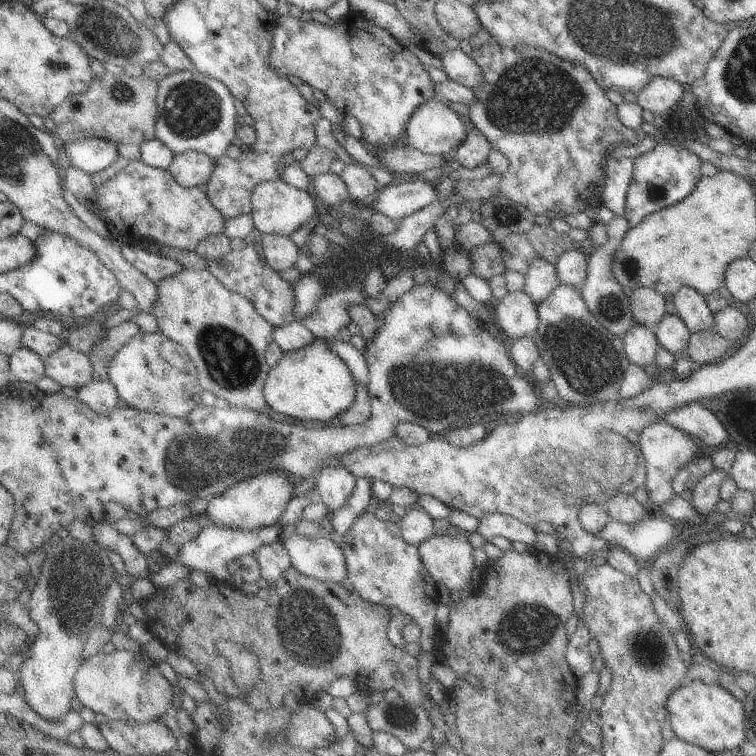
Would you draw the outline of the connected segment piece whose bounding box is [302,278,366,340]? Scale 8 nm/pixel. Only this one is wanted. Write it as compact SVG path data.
M363 280L345 290L328 292L319 300L317 312L302 323L314 333L316 339L338 338L340 328L347 327L353 321L351 309L364 305L366 300Z

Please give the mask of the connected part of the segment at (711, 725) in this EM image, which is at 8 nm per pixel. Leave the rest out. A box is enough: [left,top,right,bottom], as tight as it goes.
[667,679,747,754]

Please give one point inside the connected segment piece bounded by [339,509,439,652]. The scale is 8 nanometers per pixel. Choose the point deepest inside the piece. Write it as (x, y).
(383, 568)

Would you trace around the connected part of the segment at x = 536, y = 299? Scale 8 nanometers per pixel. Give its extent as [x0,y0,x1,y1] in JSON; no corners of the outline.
[523,257,560,306]

